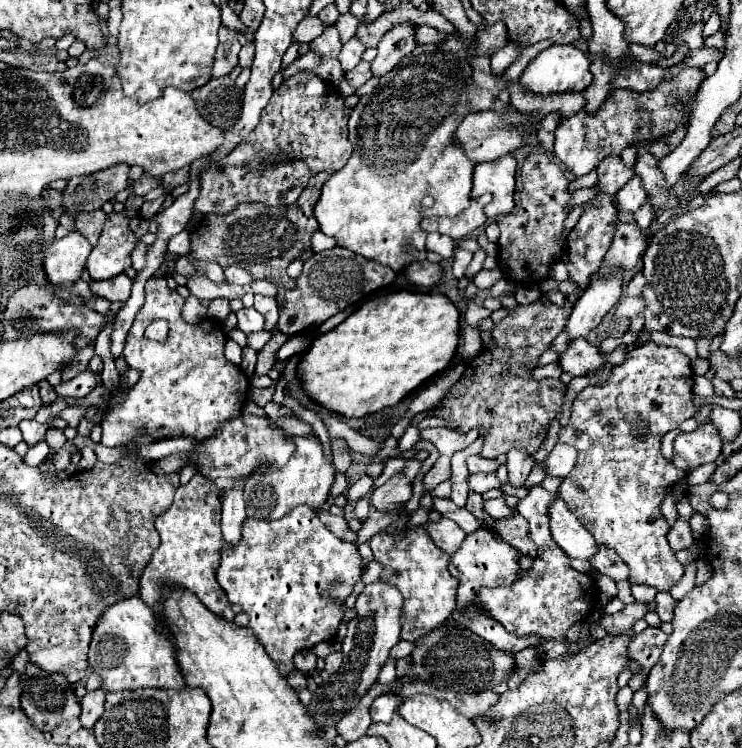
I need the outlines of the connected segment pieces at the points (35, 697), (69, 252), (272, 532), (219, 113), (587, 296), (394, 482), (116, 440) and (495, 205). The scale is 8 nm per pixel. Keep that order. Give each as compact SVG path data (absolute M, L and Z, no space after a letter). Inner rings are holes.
M27 664L25 674L21 674L23 682L23 696L21 696L21 708L25 714L31 718L31 722L41 730L41 732L51 732L55 730L61 722L73 720L81 716L81 704L77 698L77 692L73 684L67 682L65 674L61 672L45 672L35 664Z
M71 232L65 238L47 244L43 248L43 268L47 280L57 288L67 288L75 280L79 280L91 248L93 246L79 232Z
M297 506L279 520L245 518L241 526L241 542L235 546L223 542L217 582L223 586L231 604L241 604L243 612L249 616L247 628L253 630L267 654L275 660L279 672L287 676L293 670L293 656L299 650L333 640L344 617L343 601L329 602L319 592L333 580L361 580L361 574L363 562L357 546L337 538L331 530L327 530L309 506Z
M229 76L211 78L205 86L191 92L197 104L197 112L211 122L213 126L221 126L229 130L235 126L241 114L243 90Z
M617 268L617 274L609 276L609 278L603 278L603 282L593 282L585 292L583 296L575 302L565 326L563 326L563 332L567 334L567 344L577 340L577 338L587 338L589 332L593 328L599 326L599 322L603 320L603 316L619 302L621 298L621 274L619 274L619 268Z
M405 458L405 468L391 480L387 480L383 486L377 486L373 490L371 504L379 512L401 510L401 504L407 502L413 494L413 482L419 476L419 470L421 470L421 460Z
M151 276L147 280L145 304L137 312L123 348L127 366L137 368L141 376L139 382L129 388L125 400L103 416L103 446L125 446L141 430L163 432L165 436L183 434L205 440L225 420L241 414L249 380L239 366L231 364L223 356L227 334L221 322L203 318L197 324L187 324L181 316L183 304L185 298L179 296L177 290L171 290L163 276ZM157 318L169 322L169 334L165 342L145 338L145 328Z
M511 154L475 166L471 198L477 198L485 192L493 194L493 200L485 206L485 216L489 220L511 212L515 192L515 170L517 162Z

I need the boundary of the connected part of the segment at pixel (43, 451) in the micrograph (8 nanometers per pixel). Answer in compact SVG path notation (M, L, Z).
M45 440L38 442L28 449L23 460L27 465L37 466L48 456L49 450L49 445Z

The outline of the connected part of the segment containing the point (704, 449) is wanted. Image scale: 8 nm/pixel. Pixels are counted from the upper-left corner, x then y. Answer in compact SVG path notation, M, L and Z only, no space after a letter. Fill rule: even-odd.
M711 422L701 424L695 432L683 432L675 438L673 448L681 458L687 460L689 470L695 470L703 464L715 462L721 454L721 434L717 434L717 428Z

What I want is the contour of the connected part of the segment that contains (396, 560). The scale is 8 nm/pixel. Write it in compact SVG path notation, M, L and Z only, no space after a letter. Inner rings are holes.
M423 526L411 528L403 532L401 540L393 540L391 534L379 532L371 538L371 550L374 560L383 564L381 576L389 582L393 582L399 592L403 594L403 630L401 638L415 642L417 638L429 634L437 626L441 626L451 612L455 610L455 590L457 590L457 578L453 578L447 570L449 554L439 550Z

